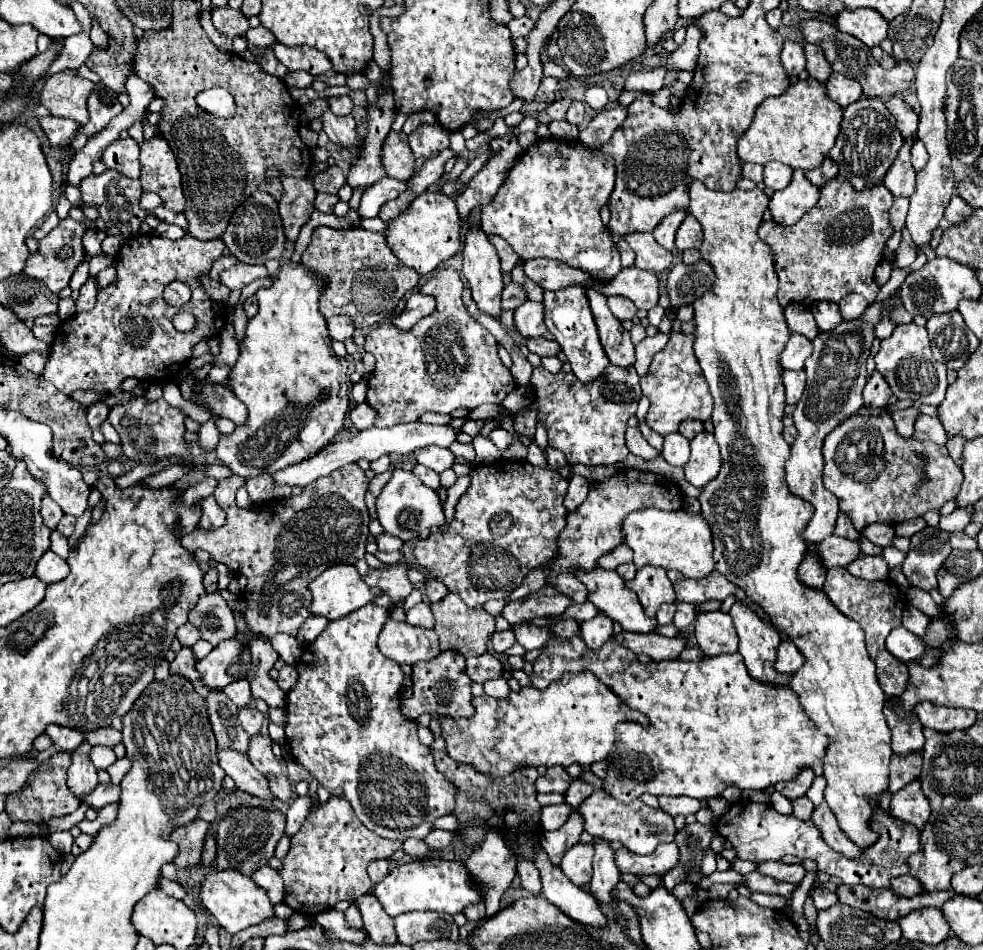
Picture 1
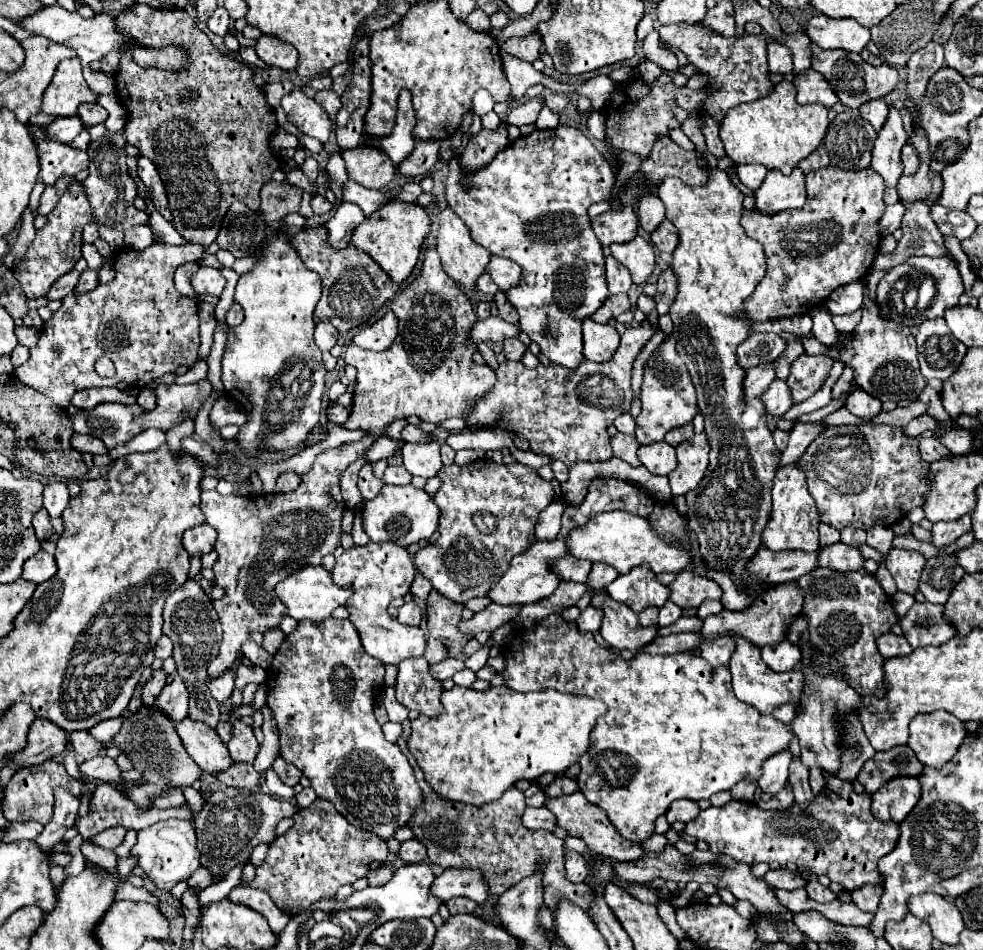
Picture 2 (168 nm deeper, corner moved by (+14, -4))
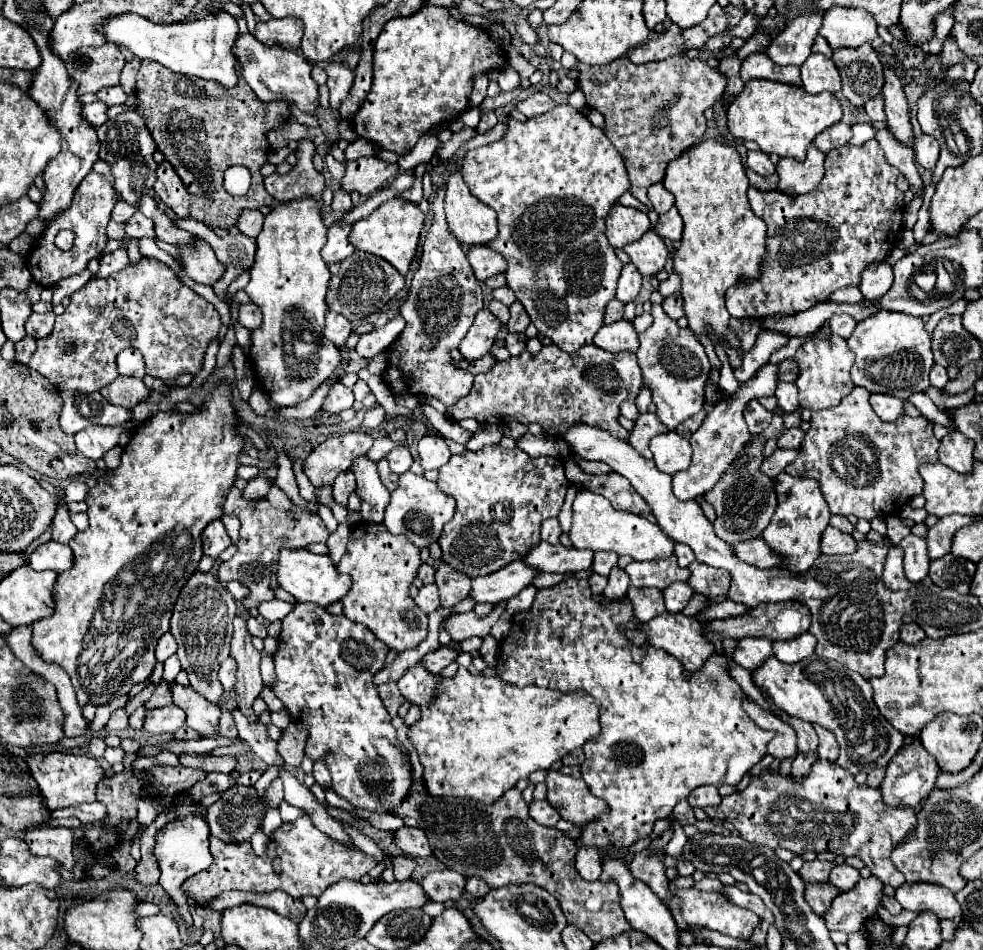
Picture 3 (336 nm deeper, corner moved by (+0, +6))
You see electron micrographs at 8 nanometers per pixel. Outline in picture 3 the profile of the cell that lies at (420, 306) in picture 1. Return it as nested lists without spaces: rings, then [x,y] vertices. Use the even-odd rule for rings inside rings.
[[[400,315],[392,317],[384,327],[380,329],[374,329],[370,333],[364,333],[360,335],[360,341],[356,345],[356,353],[364,359],[368,357],[374,357],[376,353],[388,349],[388,345],[404,331],[404,319]]]

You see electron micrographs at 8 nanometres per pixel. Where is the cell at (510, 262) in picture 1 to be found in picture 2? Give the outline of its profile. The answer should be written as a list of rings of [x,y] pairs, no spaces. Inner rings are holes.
[[[482,275],[482,277],[476,281],[476,289],[482,291],[482,293],[486,293],[486,295],[494,295],[494,293],[498,291],[496,283],[492,283],[492,279],[490,279],[488,275]]]

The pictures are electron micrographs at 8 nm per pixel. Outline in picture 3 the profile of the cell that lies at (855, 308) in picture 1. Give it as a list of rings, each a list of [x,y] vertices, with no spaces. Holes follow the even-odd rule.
[[[882,261],[878,265],[868,265],[862,271],[858,287],[860,287],[864,299],[876,301],[884,293],[888,293],[890,285],[892,285],[892,267],[886,261]]]

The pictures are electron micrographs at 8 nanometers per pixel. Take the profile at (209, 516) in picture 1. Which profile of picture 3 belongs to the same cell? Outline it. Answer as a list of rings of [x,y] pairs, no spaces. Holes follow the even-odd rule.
[[[220,519],[212,521],[210,525],[206,525],[206,529],[202,531],[202,547],[204,547],[204,555],[210,555],[214,559],[218,559],[218,555],[228,549],[232,545],[226,527]]]

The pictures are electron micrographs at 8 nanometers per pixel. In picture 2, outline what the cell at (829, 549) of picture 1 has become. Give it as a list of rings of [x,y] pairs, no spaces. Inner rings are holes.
[[[760,547],[752,561],[748,563],[748,573],[756,579],[778,585],[796,581],[798,577],[806,575],[816,567],[818,553],[804,553],[804,551],[768,551],[766,547]]]

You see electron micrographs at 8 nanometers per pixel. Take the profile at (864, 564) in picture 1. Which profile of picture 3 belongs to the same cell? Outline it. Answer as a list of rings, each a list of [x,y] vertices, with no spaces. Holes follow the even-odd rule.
[[[826,527],[822,533],[822,553],[824,555],[844,555],[854,553],[858,549],[858,541],[852,535],[846,535],[834,527]]]

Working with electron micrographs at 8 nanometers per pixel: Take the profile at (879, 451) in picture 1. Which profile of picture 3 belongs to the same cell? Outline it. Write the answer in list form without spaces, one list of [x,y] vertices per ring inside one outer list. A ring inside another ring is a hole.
[[[854,387],[852,393],[842,399],[836,407],[820,409],[812,413],[810,419],[810,431],[806,433],[800,455],[794,463],[786,467],[786,473],[794,477],[812,477],[820,483],[822,495],[826,497],[826,503],[834,515],[842,517],[858,517],[872,521],[874,517],[890,517],[898,515],[904,505],[910,503],[912,497],[922,495],[924,481],[918,473],[918,467],[924,463],[936,463],[938,461],[938,439],[932,433],[932,423],[920,415],[920,417],[908,417],[902,415],[892,423],[878,421],[874,417],[874,411],[868,403],[868,391],[864,387]]]

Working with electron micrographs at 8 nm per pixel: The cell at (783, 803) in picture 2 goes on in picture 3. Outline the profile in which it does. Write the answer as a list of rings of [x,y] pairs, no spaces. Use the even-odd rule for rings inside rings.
[[[798,753],[796,759],[792,761],[792,779],[794,781],[804,781],[816,759],[818,759],[816,753]]]

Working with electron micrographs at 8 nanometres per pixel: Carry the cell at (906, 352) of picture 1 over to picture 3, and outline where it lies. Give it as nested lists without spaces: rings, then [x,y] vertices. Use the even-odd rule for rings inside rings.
[[[878,311],[860,321],[848,339],[850,351],[856,355],[852,367],[852,381],[872,393],[886,393],[908,399],[916,391],[926,391],[930,385],[928,373],[934,365],[930,337],[920,317],[910,317],[894,311]]]

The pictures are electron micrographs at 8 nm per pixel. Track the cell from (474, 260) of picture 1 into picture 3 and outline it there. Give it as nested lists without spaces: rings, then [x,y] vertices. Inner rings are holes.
[[[452,173],[446,185],[446,219],[450,233],[464,247],[488,245],[498,237],[496,213],[478,203],[460,173]]]

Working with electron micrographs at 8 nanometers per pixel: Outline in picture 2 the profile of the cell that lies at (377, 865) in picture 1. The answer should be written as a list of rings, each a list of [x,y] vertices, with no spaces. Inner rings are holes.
[[[378,867],[378,869],[374,869],[374,871],[368,873],[368,883],[378,887],[378,885],[388,883],[388,879],[392,879],[392,875],[394,875],[394,871],[390,867]]]

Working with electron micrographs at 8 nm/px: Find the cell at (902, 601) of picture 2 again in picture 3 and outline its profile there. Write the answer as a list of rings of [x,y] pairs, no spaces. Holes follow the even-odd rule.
[[[892,547],[886,557],[883,577],[884,584],[894,591],[908,590],[918,584],[909,582],[903,575],[903,551],[900,547]]]

